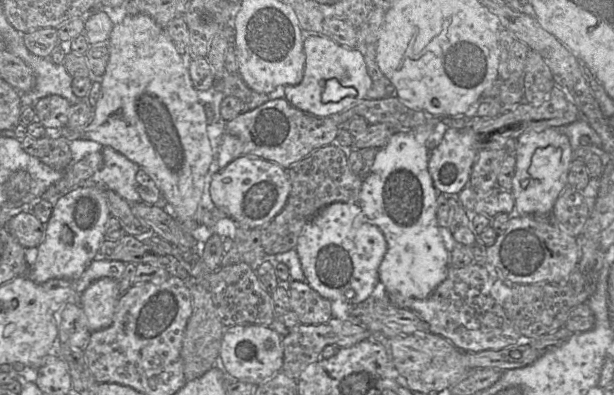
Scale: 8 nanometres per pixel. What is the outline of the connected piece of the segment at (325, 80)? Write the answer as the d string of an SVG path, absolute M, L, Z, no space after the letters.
M304 34L304 75L297 85L285 85L285 99L294 107L316 117L330 117L343 112L367 97L372 80L362 53L357 48L345 48L328 37Z

